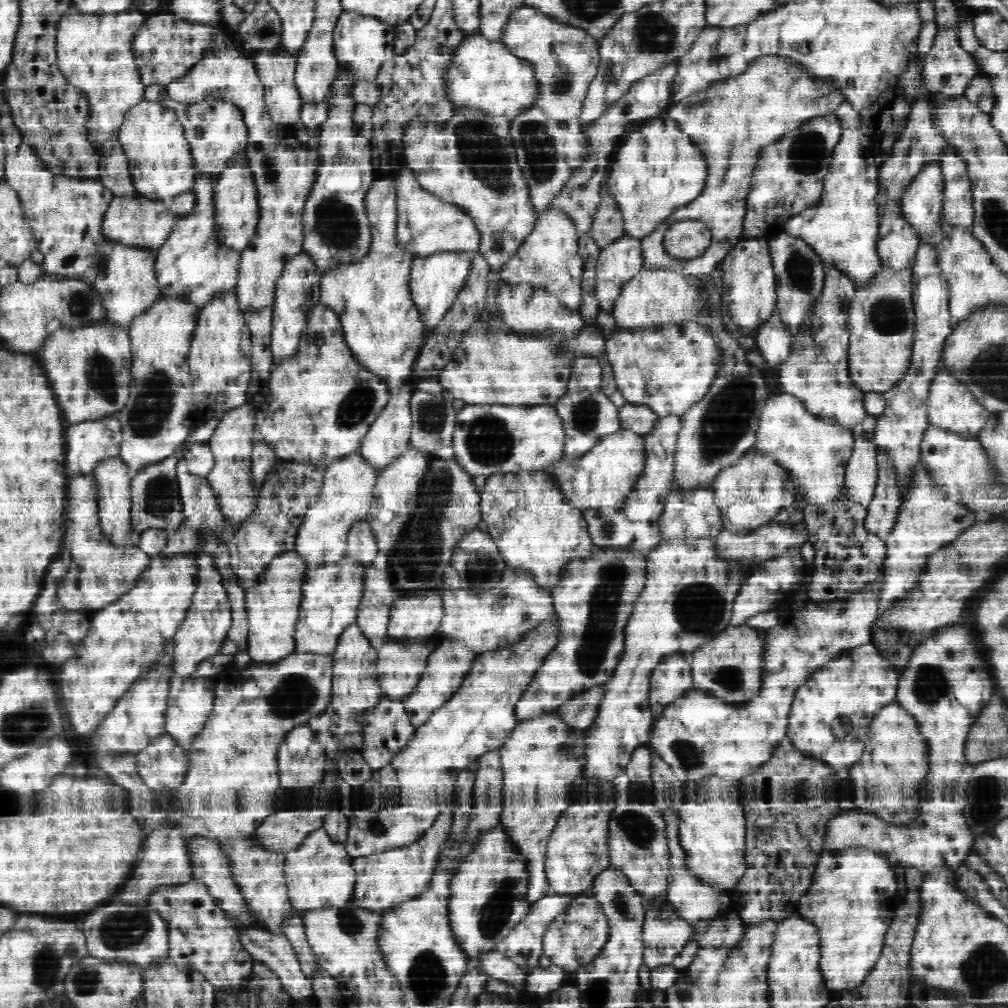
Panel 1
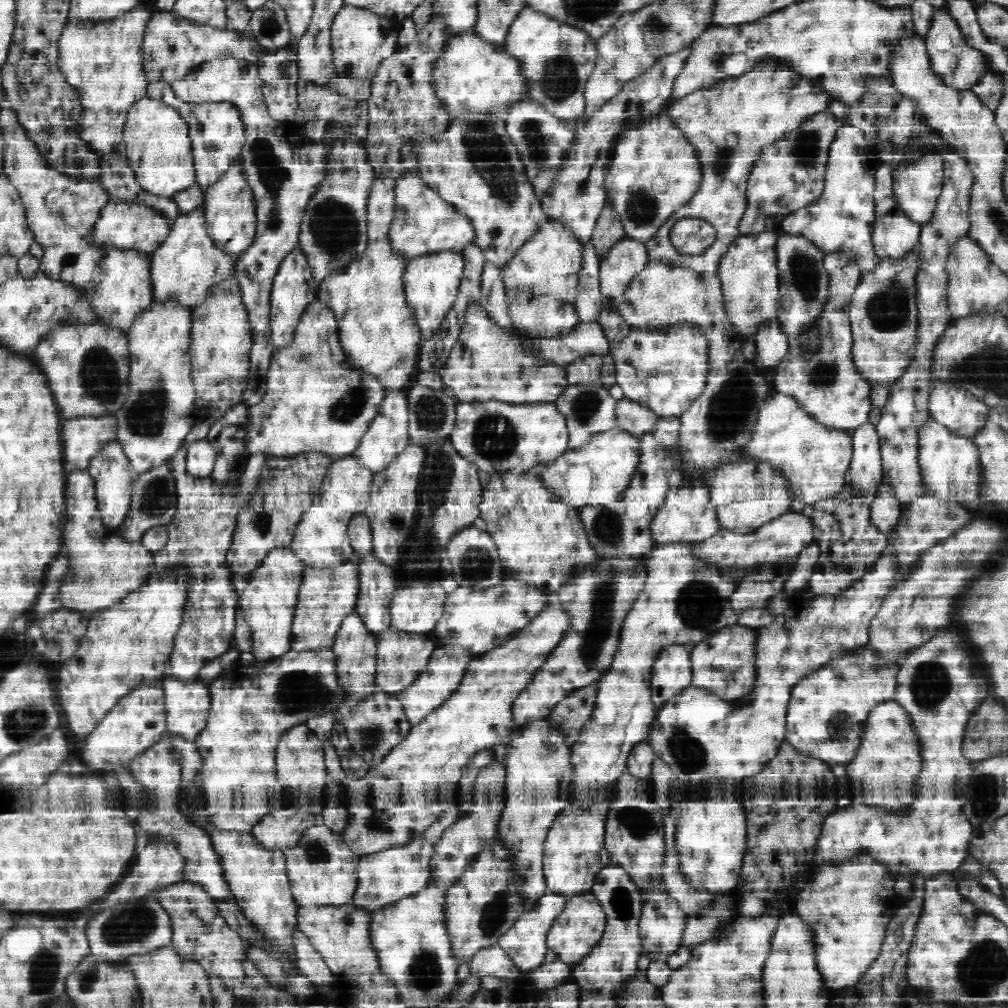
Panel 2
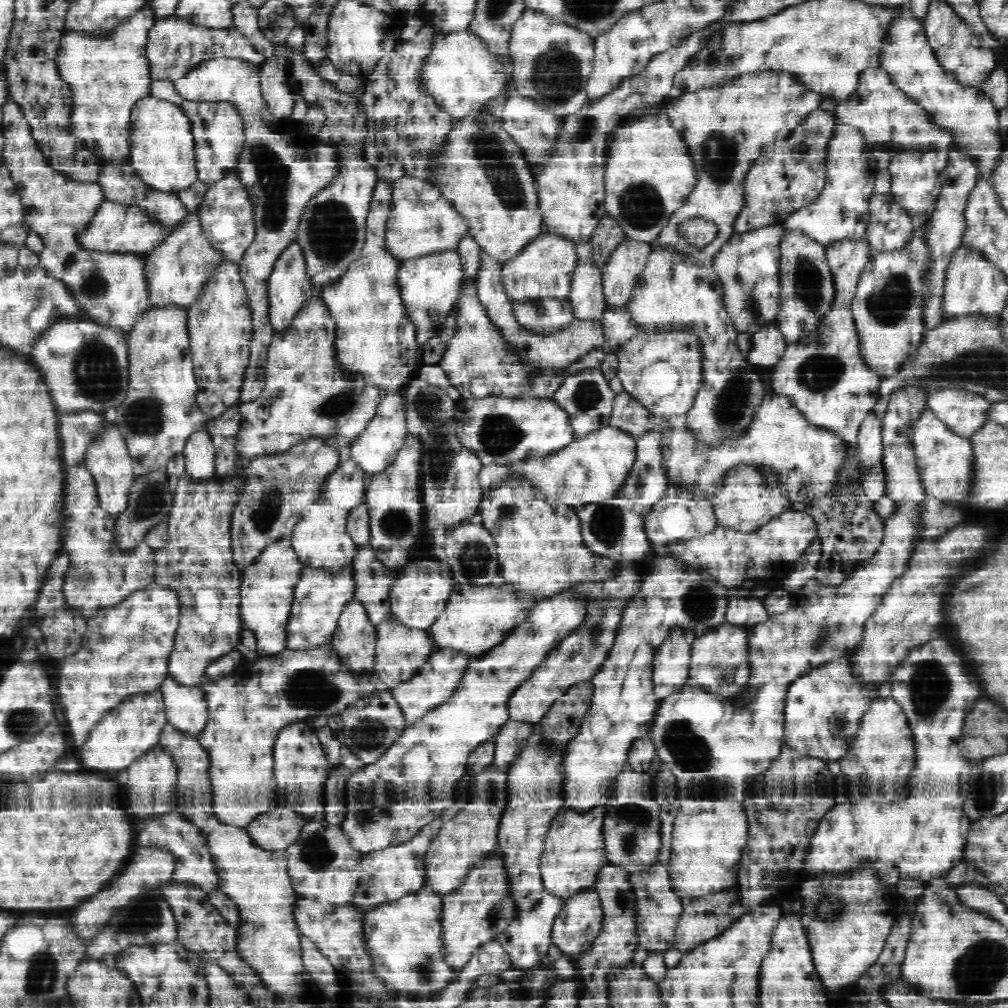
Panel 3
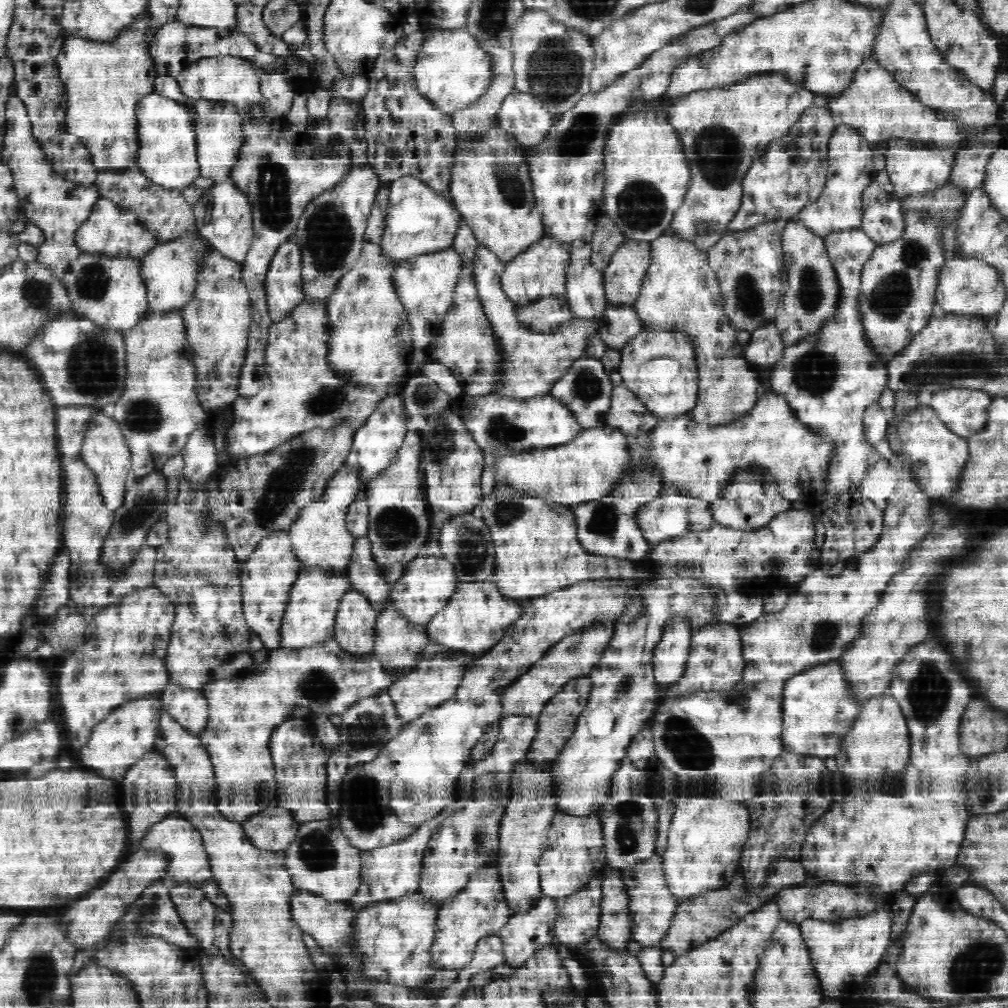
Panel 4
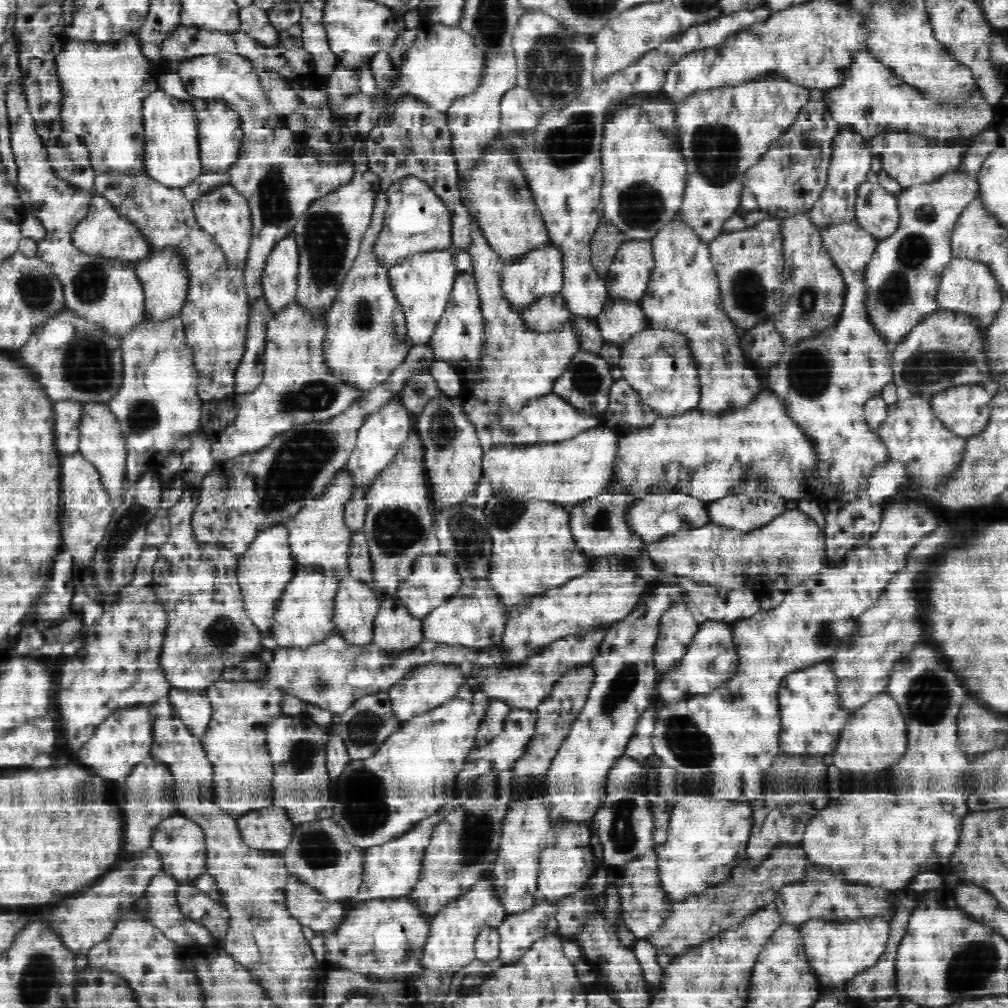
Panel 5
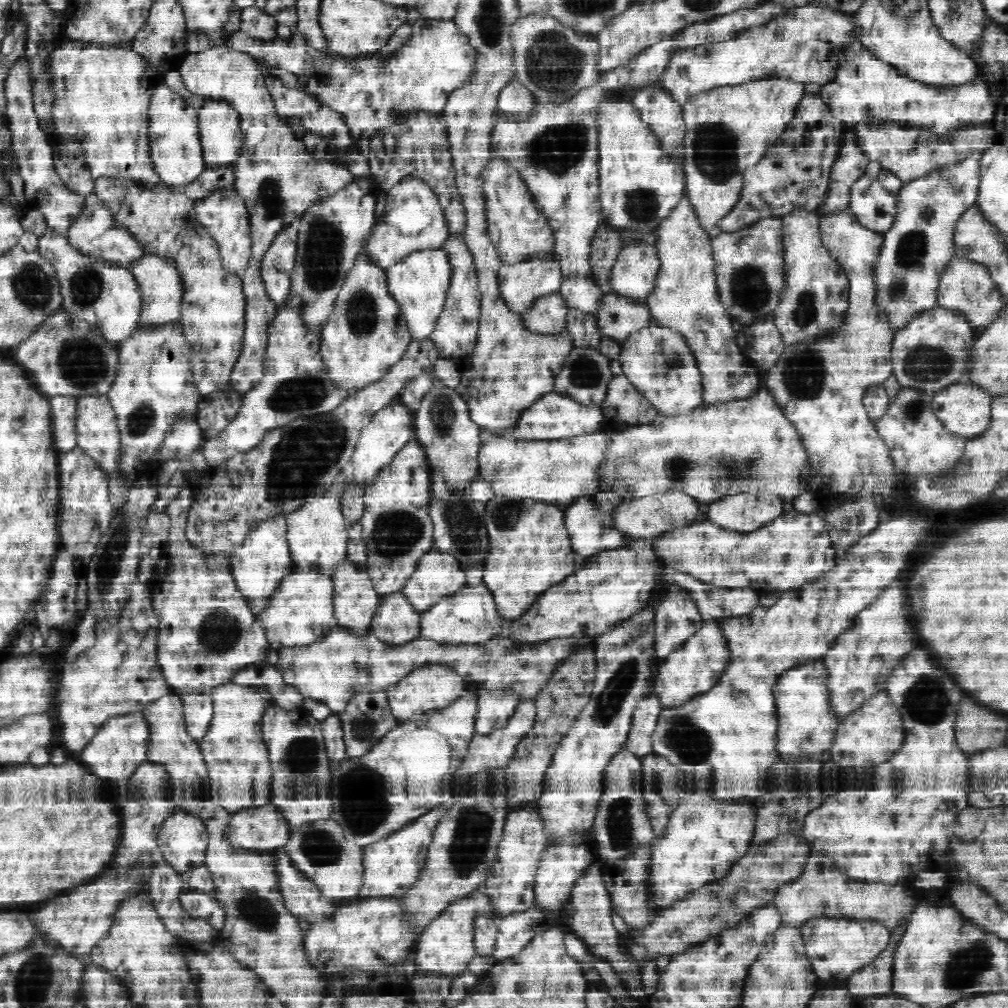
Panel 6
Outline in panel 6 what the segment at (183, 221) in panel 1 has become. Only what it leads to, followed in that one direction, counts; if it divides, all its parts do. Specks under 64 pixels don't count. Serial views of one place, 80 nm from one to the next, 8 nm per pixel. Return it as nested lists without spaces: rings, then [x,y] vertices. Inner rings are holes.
[[[144,255],[136,260],[130,271],[141,292],[140,327],[150,328],[178,323],[181,318],[183,290],[179,272],[176,270],[173,261],[154,255]]]

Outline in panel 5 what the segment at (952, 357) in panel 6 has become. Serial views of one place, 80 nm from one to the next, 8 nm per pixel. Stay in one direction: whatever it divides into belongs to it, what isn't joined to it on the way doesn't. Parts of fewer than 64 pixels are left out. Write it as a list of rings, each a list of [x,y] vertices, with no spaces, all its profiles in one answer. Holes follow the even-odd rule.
[[[942,308],[927,313],[896,344],[894,344],[891,368],[896,387],[906,387],[911,393],[918,393],[930,402],[933,395],[960,384],[990,384],[986,357],[983,350],[984,329],[976,326],[973,320],[964,314],[946,311]]]

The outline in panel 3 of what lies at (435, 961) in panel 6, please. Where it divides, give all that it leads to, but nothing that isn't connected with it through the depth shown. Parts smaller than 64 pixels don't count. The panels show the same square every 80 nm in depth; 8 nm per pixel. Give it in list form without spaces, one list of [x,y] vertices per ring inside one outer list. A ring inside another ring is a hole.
[[[496,852],[498,854],[492,854],[492,860],[477,865],[456,892],[442,899],[441,958],[454,970],[466,966],[474,951],[502,934],[517,914],[516,904],[510,899],[502,852]]]

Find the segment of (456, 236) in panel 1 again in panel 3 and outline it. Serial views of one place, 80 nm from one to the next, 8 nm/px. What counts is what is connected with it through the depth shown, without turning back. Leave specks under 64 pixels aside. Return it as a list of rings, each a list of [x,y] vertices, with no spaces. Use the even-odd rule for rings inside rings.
[[[411,176],[392,182],[393,195],[385,234],[385,250],[399,260],[421,257],[430,253],[456,249],[464,233],[468,233],[466,219],[446,200],[433,183]]]

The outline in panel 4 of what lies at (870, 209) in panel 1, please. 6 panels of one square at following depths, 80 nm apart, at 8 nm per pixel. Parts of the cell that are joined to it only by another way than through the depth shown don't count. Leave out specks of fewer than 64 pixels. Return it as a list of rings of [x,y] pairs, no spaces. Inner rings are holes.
[[[844,123],[837,125],[829,142],[830,166],[828,166],[825,188],[814,204],[803,207],[802,212],[798,214],[804,224],[816,235],[823,238],[832,231],[861,226],[861,192],[872,182],[877,173],[872,165],[873,149],[866,146],[866,139],[852,127]]]

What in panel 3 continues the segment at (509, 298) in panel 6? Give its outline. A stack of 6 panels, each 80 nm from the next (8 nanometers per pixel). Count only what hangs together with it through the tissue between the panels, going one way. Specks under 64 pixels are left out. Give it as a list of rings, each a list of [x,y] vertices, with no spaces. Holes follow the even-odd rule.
[[[544,230],[543,234],[532,240],[518,255],[503,263],[501,281],[512,301],[527,302],[531,297],[561,299],[568,296],[576,259],[577,254],[571,242]]]

